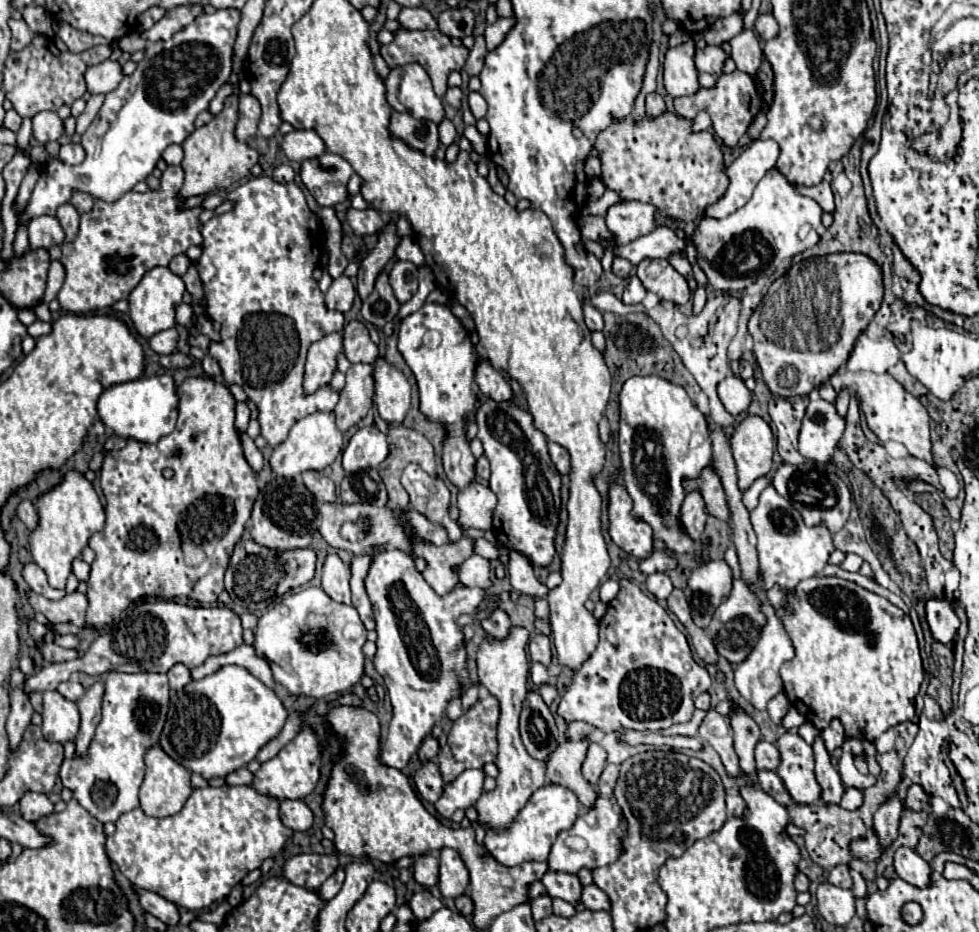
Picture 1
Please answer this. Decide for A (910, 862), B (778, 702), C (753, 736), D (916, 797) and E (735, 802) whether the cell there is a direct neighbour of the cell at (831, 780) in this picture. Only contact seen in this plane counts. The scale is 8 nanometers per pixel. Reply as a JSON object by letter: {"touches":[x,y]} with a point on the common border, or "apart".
{"A":"apart","B":"apart","C":"apart","D":"apart","E":"apart"}

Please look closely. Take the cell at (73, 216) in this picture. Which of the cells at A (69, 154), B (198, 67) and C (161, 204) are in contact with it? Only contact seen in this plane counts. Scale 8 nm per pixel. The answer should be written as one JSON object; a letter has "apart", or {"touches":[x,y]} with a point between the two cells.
{"A":"apart","B":{"touches":[59,206]},"C":{"touches":[78,230]}}

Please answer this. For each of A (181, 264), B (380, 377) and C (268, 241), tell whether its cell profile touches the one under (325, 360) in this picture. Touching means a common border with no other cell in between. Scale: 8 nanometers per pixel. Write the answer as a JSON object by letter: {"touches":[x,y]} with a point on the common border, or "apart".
{"A":"apart","B":"apart","C":{"touches":[306,358]}}

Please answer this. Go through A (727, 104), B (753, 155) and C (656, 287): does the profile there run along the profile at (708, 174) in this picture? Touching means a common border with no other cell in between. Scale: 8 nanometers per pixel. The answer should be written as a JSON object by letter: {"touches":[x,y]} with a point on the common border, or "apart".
{"A":{"touches":[682,117]},"B":{"touches":[722,194]},"C":"apart"}

